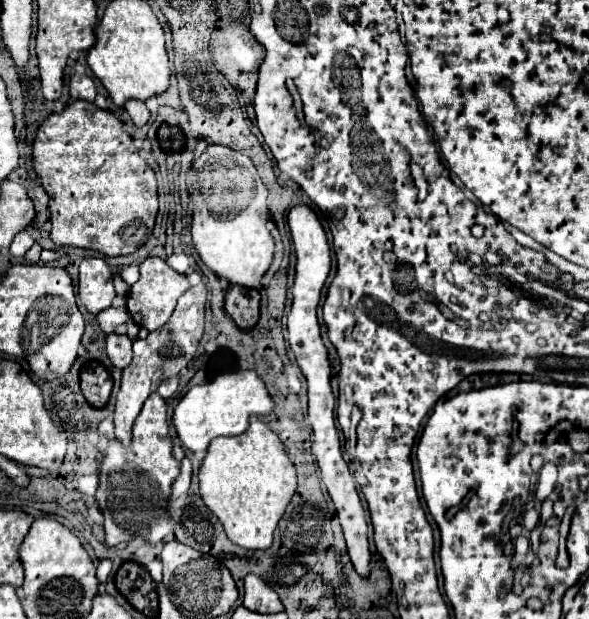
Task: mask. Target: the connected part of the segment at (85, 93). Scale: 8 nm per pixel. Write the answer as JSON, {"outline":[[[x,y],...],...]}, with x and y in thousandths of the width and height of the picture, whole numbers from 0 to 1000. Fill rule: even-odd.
{"outline":[[[127,118],[121,124],[121,134],[117,134],[117,150],[121,150],[121,160],[144,160],[144,163],[161,163],[161,153],[165,153],[165,144],[161,144],[161,134],[151,121],[138,121],[138,118]]]}

